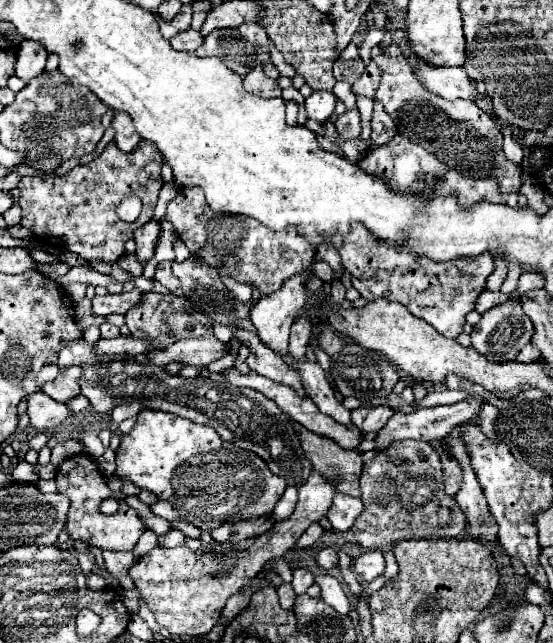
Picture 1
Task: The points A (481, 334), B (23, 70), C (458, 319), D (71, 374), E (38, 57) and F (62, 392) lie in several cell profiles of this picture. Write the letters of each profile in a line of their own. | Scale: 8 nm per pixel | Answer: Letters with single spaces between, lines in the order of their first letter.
A
B E
C
D F

